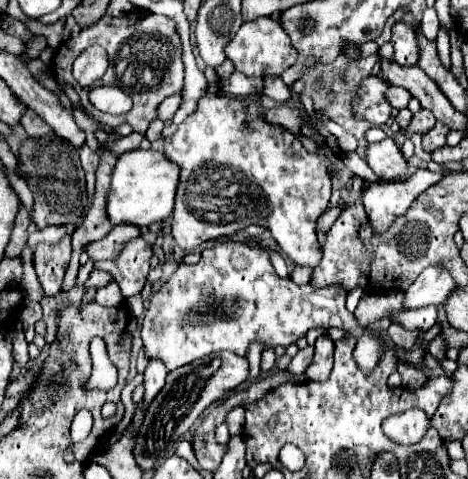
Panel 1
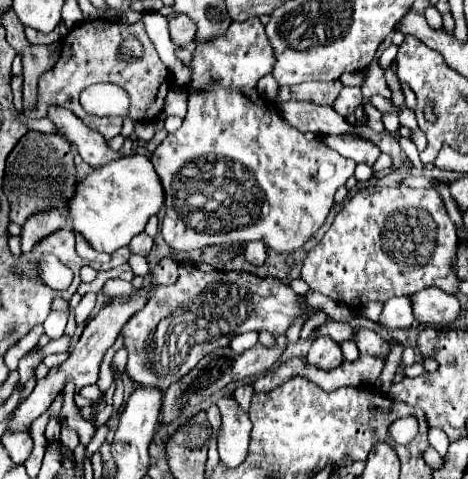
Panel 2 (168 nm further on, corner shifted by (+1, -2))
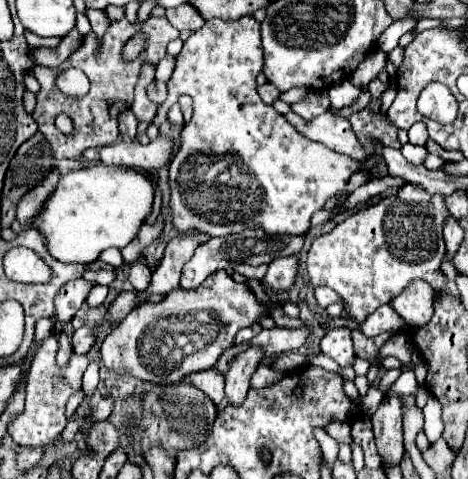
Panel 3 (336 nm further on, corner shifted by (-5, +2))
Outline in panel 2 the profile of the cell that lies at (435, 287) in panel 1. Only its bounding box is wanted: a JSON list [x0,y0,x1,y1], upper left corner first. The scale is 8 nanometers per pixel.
[379,295,413,329]

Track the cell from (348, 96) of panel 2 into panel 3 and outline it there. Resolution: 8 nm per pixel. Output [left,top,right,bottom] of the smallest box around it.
[329,81,361,109]

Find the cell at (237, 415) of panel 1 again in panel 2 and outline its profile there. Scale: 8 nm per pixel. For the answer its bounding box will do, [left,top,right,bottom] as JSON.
[233,385,253,413]

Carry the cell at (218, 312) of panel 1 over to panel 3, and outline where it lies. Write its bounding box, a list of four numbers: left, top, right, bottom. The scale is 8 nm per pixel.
[101,271,267,385]

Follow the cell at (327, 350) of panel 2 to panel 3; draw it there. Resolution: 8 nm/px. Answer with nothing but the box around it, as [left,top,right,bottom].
[321,329,355,367]

